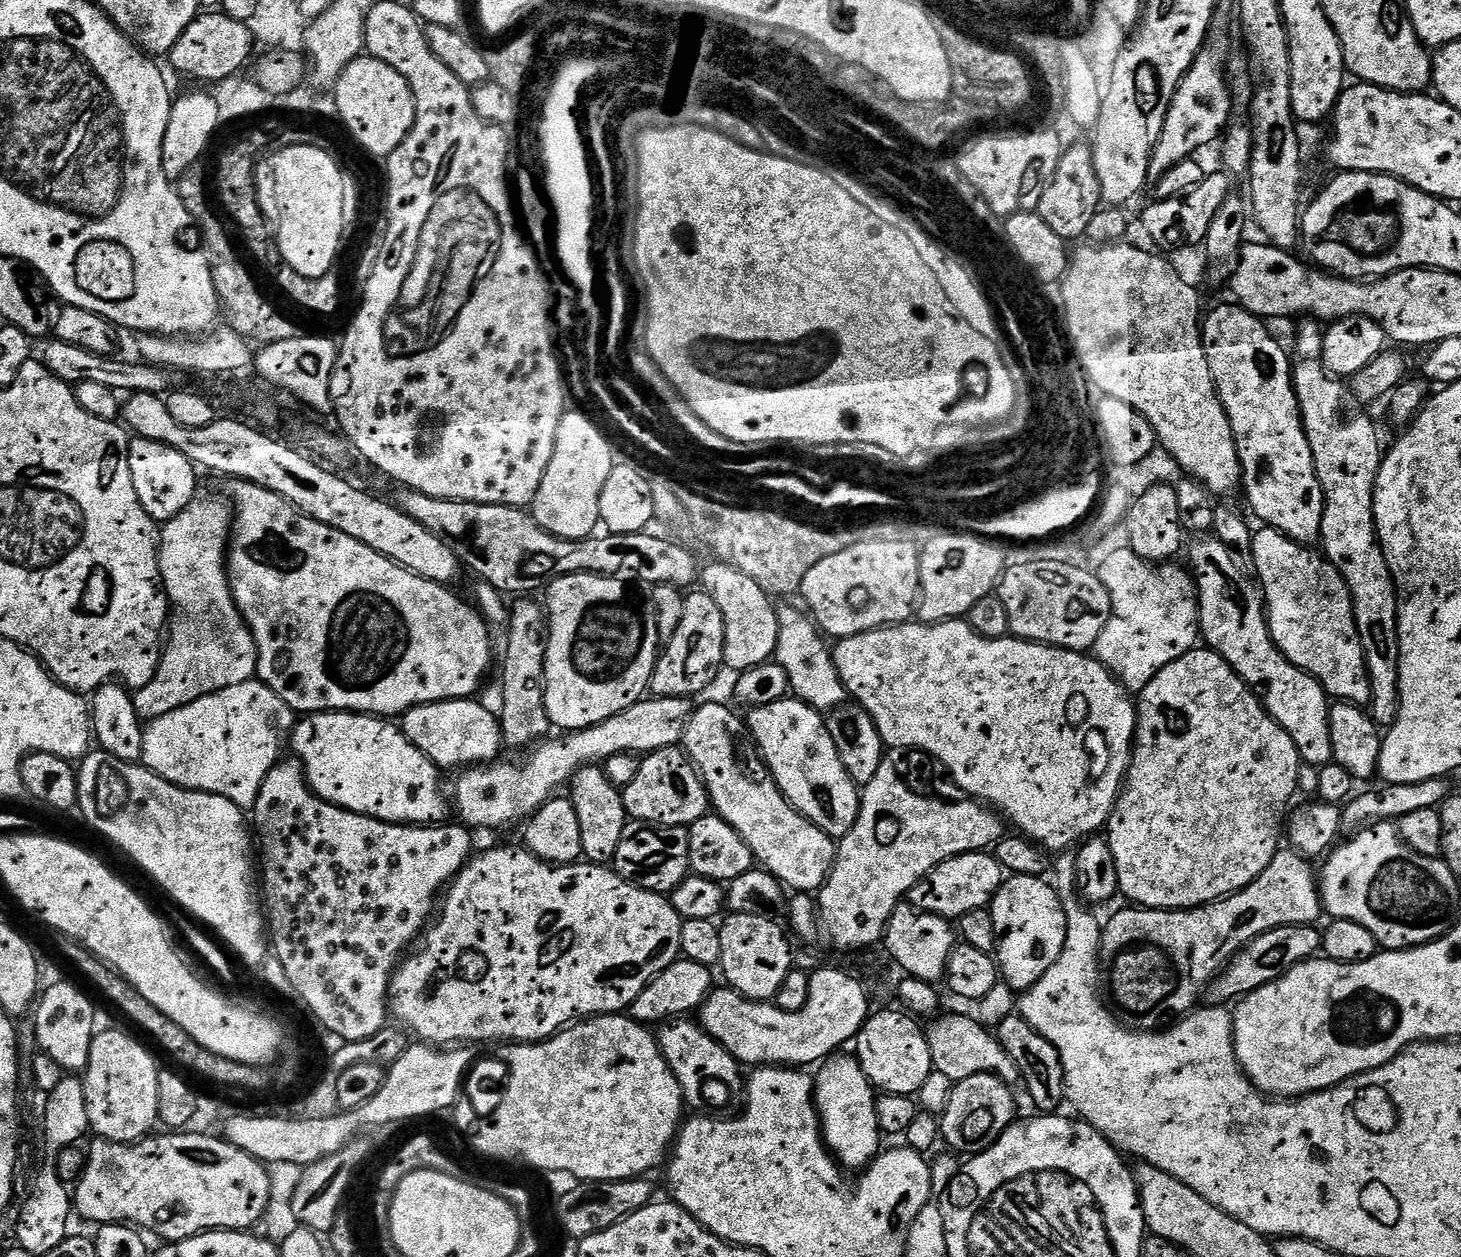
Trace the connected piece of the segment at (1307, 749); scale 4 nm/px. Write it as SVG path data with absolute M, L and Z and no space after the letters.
M1200 538L1195 542L1197 544L1192 548L1190 572L1194 577L1196 599L1200 602L1200 634L1203 643L1218 653L1244 679L1244 683L1259 696L1260 703L1274 718L1274 722L1278 722L1278 726L1282 726L1282 730L1286 730L1286 734L1290 734L1301 761L1305 765L1323 766L1333 763L1328 722L1330 707L1328 693L1314 677L1306 674L1298 666L1294 666L1280 653L1278 646L1272 641L1266 609L1258 595L1257 585L1251 579L1248 581L1244 577L1243 570L1232 561L1233 557L1224 549L1222 542L1215 538Z

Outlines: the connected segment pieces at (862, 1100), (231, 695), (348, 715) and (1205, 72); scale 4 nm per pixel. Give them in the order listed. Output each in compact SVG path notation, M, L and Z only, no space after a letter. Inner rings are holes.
M836 1054L823 1061L819 1069L821 1072L815 1073L816 1111L820 1118L825 1145L834 1153L835 1159L845 1169L863 1170L876 1159L882 1148L882 1133L876 1113L877 1093L861 1070L855 1055L840 1055L844 1054Z
M258 678L238 686L226 686L226 690L206 694L178 710L170 710L170 714L162 714L162 718L147 721L143 729L142 763L174 786L189 788L191 792L209 792L250 810L258 802L258 792L262 790L266 774L281 759L279 720L284 715L286 709L282 698Z
M317 712L308 714L303 717L304 720L292 732L292 748L295 759L299 760L304 766L304 775L307 779L309 788L321 796L326 802L336 804L339 808L344 808L347 812L357 812L363 816L369 816L375 820L385 820L388 824L415 824L417 826L435 826L445 823L444 816L450 812L450 804L444 801L444 796L440 793L440 776L437 766L433 760L426 754L422 754L422 750L418 750L418 746L414 746L414 742L410 742L410 738L406 738L403 727L396 728L391 719L381 718L379 716L370 716L363 712Z
M1218 16L1213 19L1206 49L1196 56L1191 69L1180 79L1166 114L1166 122L1162 126L1162 134L1152 147L1152 157L1148 167L1149 177L1158 178L1166 174L1166 170L1178 166L1178 162L1193 159L1199 148L1214 143L1216 139L1219 141L1222 133L1229 127L1228 119L1232 116L1232 92L1228 89L1228 80L1223 72L1228 52L1225 43L1225 33L1228 28L1221 18ZM1220 131L1222 131L1221 136Z

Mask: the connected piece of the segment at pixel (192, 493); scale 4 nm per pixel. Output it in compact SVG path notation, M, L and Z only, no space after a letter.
M133 439L128 445L130 458L130 478L134 478L134 490L138 494L138 502L142 502L142 510L154 522L167 522L181 514L192 500L198 496L196 491L196 465L178 450L153 440Z

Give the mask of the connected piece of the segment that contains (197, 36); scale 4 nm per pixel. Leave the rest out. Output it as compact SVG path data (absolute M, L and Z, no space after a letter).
M208 10L186 26L178 42L174 42L172 51L167 53L166 60L172 63L174 71L192 80L219 82L243 73L240 71L252 56L252 46L252 29L245 21L230 18L223 10Z

